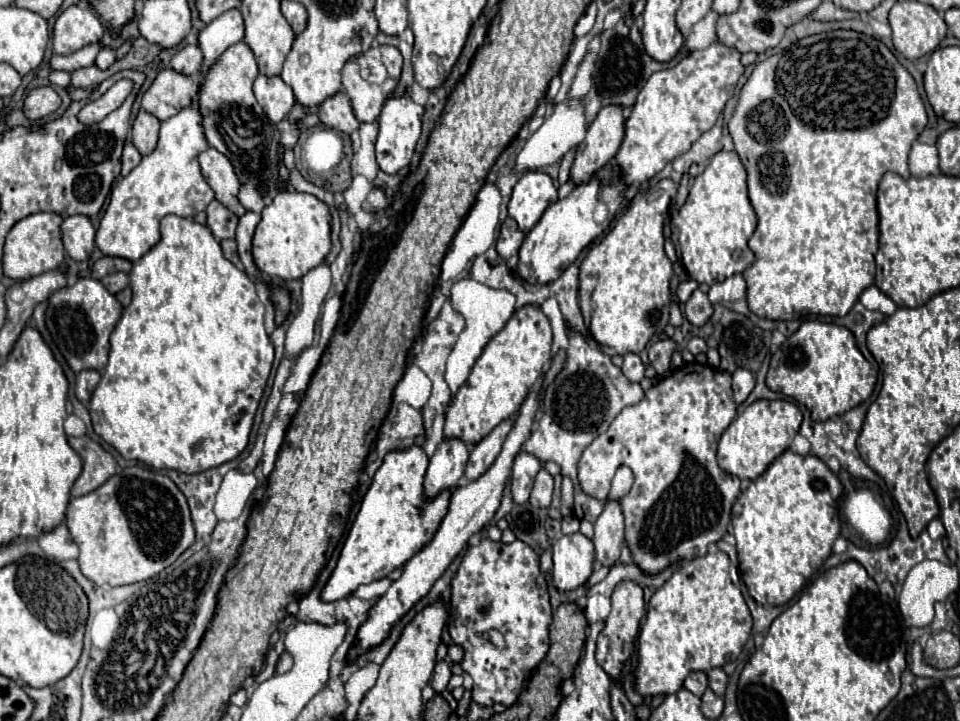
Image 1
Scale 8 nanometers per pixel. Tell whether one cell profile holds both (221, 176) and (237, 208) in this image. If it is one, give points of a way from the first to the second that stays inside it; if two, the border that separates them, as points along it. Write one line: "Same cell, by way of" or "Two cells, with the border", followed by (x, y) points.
Same cell, by way of (226, 192)

